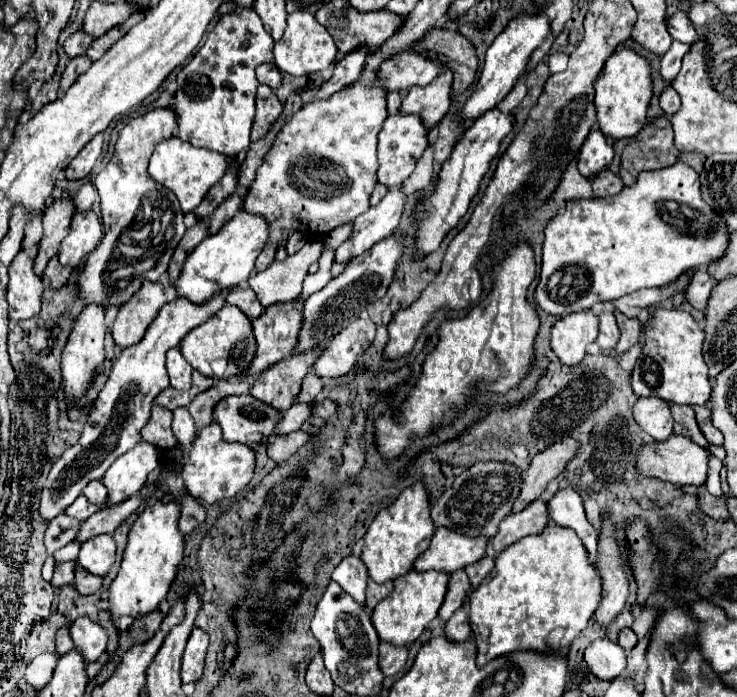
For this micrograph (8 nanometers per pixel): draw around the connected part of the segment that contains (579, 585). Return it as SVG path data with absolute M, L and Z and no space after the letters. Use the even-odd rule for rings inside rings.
M550 522L540 536L528 536L502 550L492 572L468 598L470 628L478 646L478 666L518 650L562 654L588 626L600 606L602 580L588 564L580 538Z

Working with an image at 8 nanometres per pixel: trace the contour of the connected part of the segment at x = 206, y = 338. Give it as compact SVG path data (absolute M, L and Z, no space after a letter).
M224 304L212 318L208 318L204 324L196 326L194 330L190 330L182 338L180 352L186 358L186 362L194 370L202 372L204 376L212 376L210 362L216 360L216 358L224 358L228 362L228 368L224 372L224 378L236 376L236 374L240 374L242 370L248 368L248 364L250 364L250 360L254 356L254 350L256 350L256 340L252 336L252 328L250 326L252 324L250 324L248 316L244 316L244 312L240 312L240 308Z

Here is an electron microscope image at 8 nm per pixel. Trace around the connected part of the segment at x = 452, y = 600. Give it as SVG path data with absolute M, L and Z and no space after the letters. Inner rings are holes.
M464 570L460 572L454 572L452 578L450 578L450 584L448 584L448 592L446 592L446 600L442 604L442 608L438 610L438 618L442 620L448 620L458 608L464 606L468 594L470 594L472 586L468 582L468 576Z

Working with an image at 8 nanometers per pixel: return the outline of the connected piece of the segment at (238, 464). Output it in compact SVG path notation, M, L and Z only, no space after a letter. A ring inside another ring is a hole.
M216 422L204 426L204 430L194 440L188 460L180 472L186 490L198 498L200 502L214 504L226 498L234 498L240 490L248 486L254 474L254 452L250 446L238 444L238 442L224 442L220 436L220 426Z

